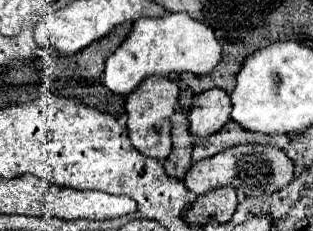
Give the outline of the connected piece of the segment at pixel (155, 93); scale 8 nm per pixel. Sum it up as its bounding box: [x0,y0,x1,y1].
[126,76,178,160]

